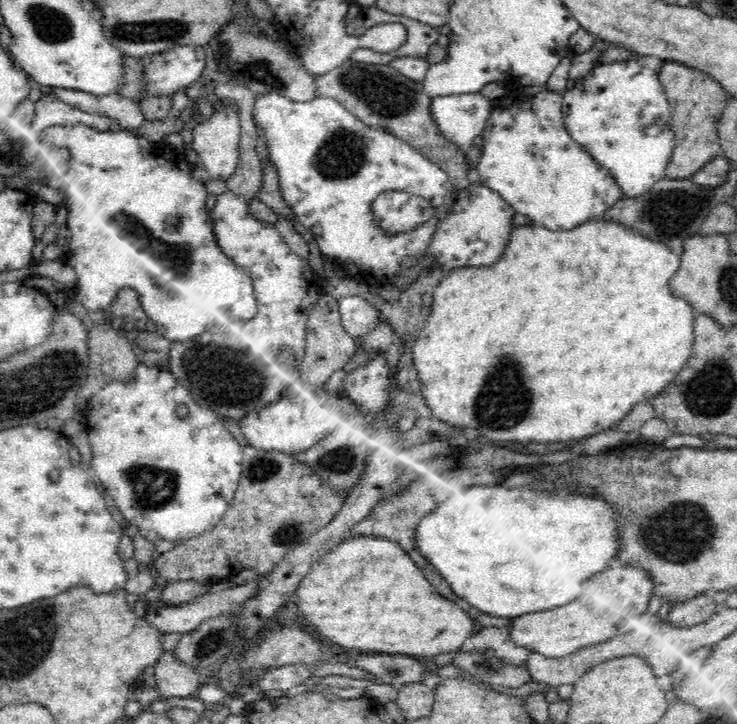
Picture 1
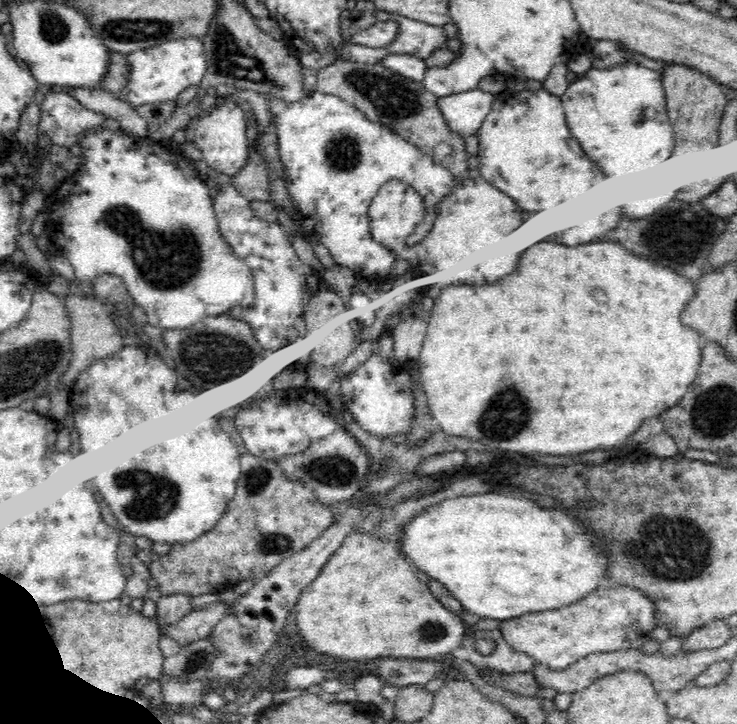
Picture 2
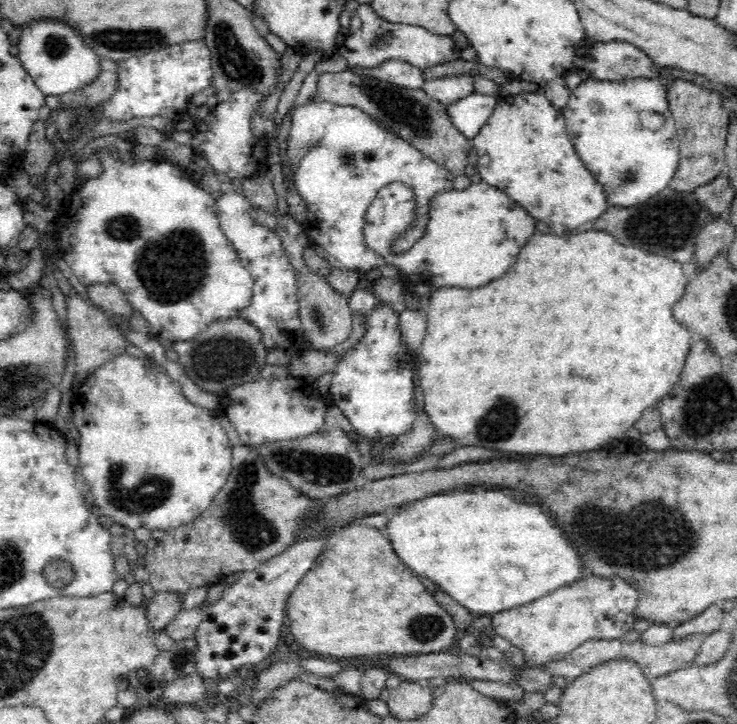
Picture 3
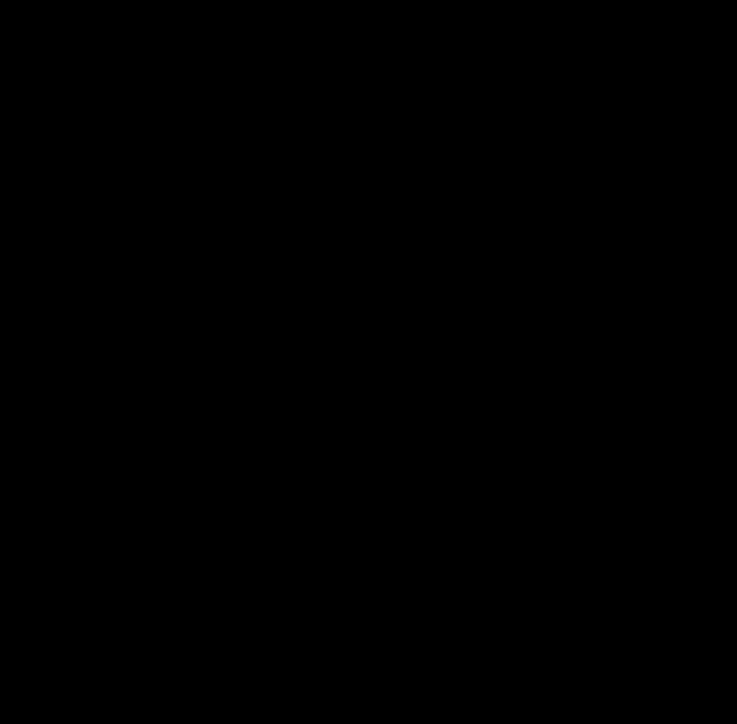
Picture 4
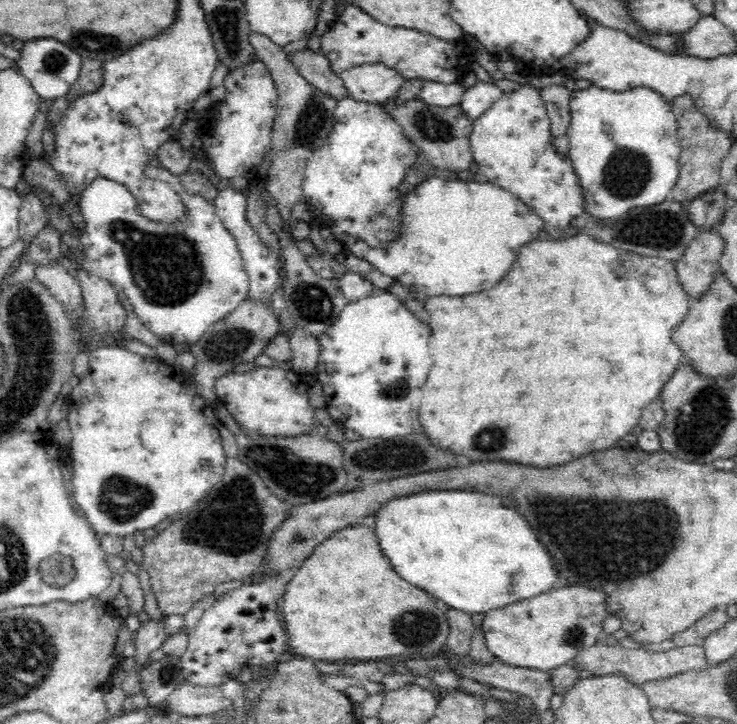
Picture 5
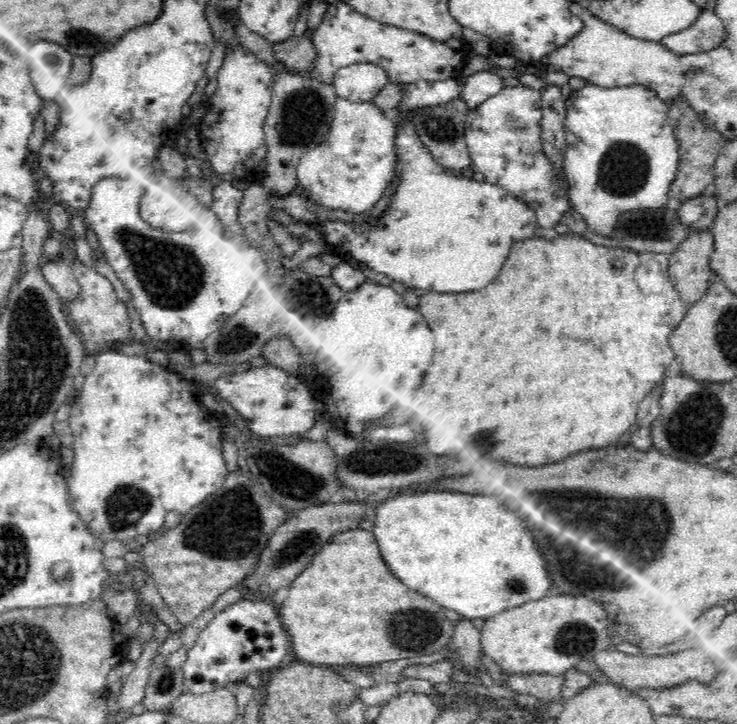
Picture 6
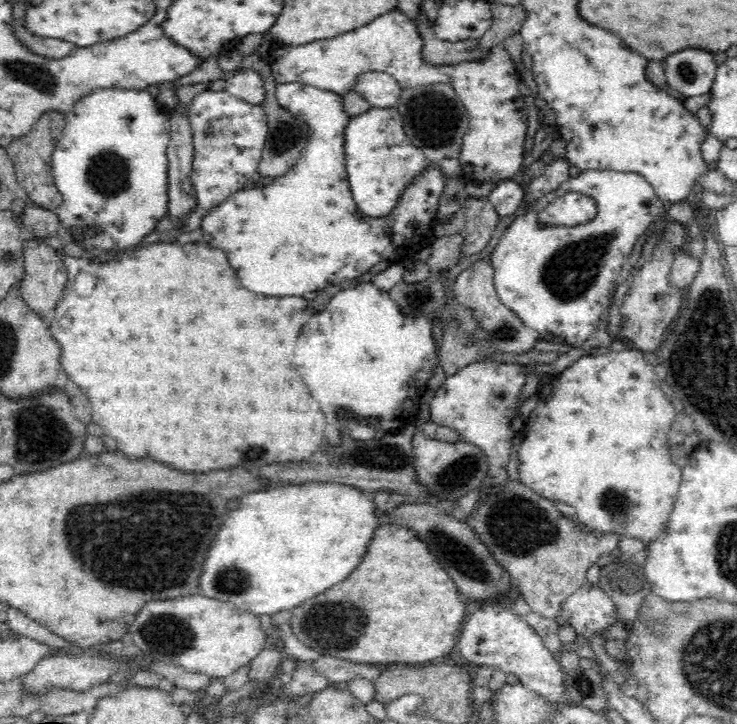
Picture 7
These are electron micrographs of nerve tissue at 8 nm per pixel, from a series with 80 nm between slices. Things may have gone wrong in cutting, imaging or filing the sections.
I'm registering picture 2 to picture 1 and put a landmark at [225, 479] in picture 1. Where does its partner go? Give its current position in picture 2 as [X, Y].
[225, 486]

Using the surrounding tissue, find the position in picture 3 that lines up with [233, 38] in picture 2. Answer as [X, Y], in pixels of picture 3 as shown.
[236, 45]

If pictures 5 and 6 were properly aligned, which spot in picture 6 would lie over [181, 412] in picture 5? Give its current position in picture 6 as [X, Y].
[185, 416]

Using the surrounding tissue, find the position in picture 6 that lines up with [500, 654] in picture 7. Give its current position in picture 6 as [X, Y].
[240, 658]

